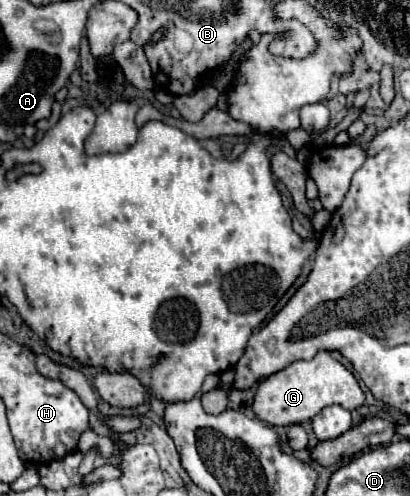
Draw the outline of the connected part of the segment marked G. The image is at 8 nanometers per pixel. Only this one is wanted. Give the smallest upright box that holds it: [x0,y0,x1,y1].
[253,350,365,426]

